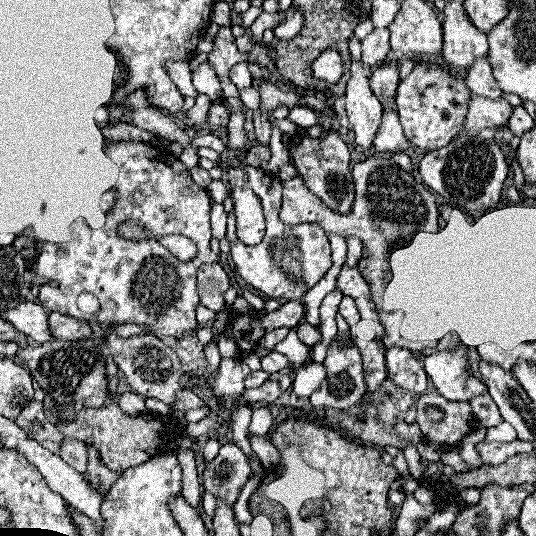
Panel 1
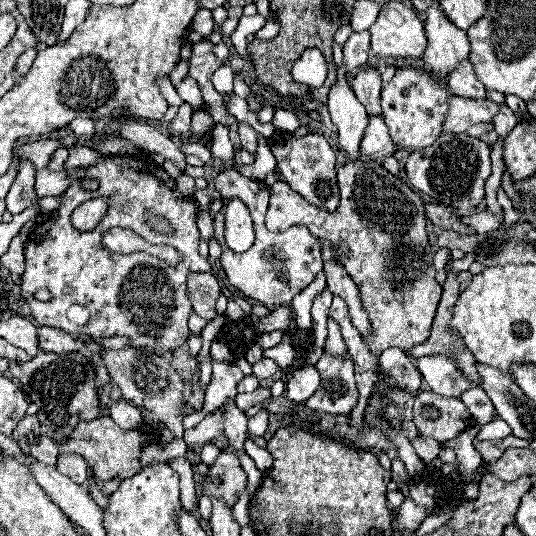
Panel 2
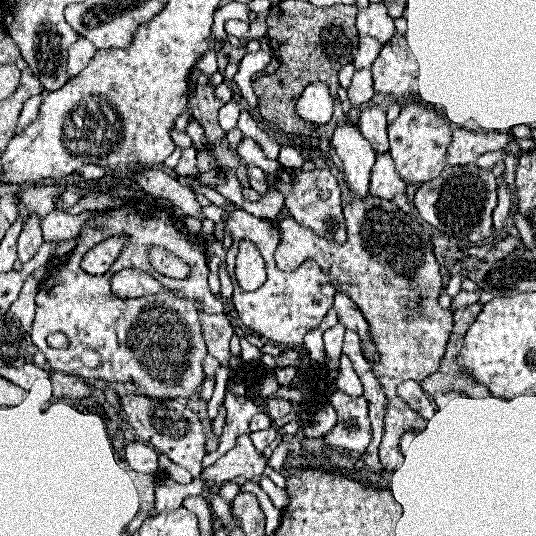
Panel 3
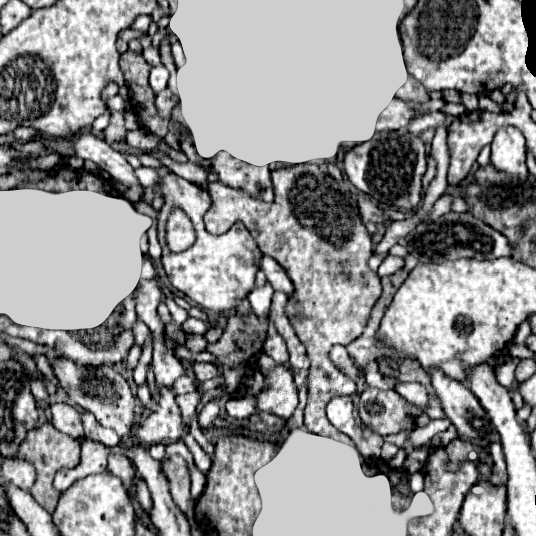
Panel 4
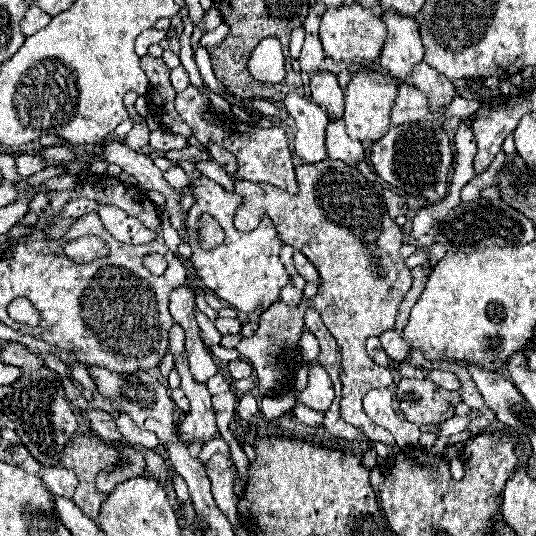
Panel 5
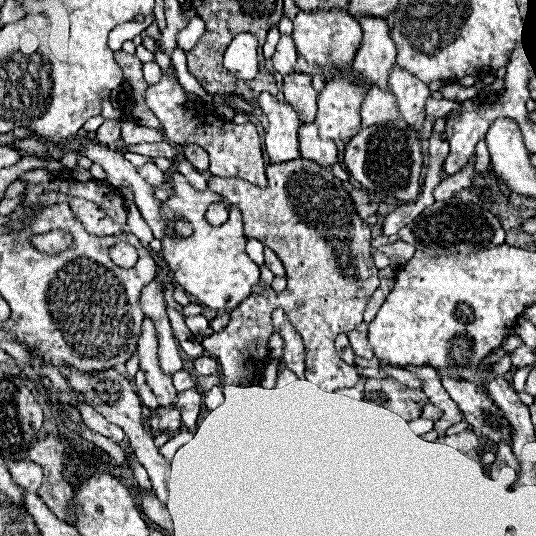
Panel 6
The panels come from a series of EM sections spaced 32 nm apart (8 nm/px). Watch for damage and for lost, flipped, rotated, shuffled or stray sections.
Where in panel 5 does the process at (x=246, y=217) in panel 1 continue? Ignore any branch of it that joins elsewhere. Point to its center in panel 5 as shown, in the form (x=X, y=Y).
(x=210, y=234)

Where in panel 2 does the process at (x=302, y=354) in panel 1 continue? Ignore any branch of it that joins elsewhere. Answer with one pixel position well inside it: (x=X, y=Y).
(x=288, y=357)

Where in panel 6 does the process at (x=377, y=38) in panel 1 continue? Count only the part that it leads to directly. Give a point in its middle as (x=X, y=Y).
(x=285, y=56)

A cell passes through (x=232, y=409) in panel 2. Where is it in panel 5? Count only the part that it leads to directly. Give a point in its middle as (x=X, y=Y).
(x=201, y=423)

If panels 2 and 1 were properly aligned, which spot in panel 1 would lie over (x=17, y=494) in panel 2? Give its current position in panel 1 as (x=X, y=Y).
(x=19, y=479)

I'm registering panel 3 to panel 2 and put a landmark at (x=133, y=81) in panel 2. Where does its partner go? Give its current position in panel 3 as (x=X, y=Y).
(x=138, y=124)

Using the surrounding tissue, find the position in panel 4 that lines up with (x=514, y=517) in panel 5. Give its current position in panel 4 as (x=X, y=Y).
(x=472, y=532)

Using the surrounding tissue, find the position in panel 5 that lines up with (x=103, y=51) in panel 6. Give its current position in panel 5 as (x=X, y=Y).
(x=129, y=58)

